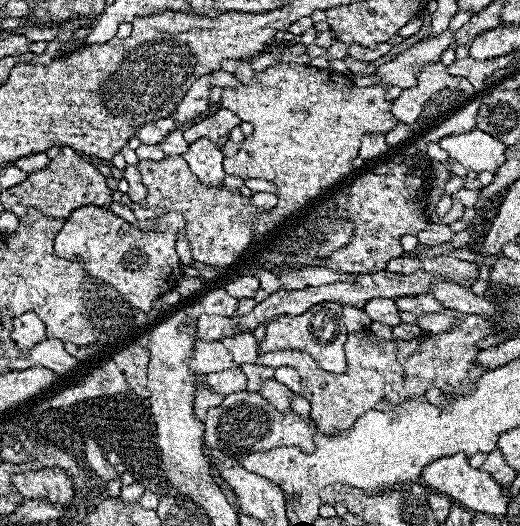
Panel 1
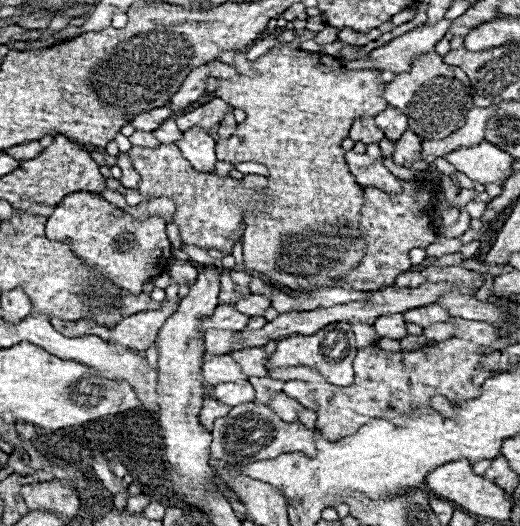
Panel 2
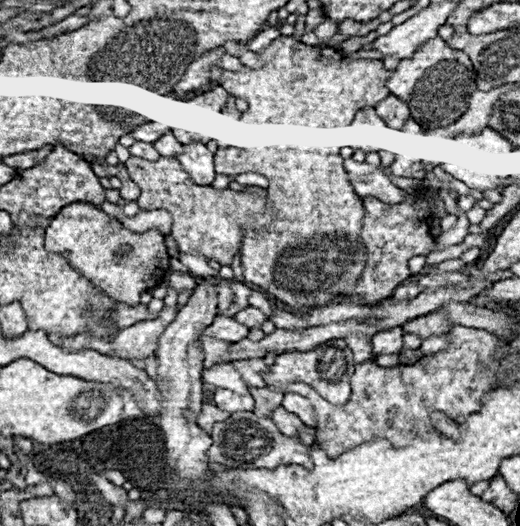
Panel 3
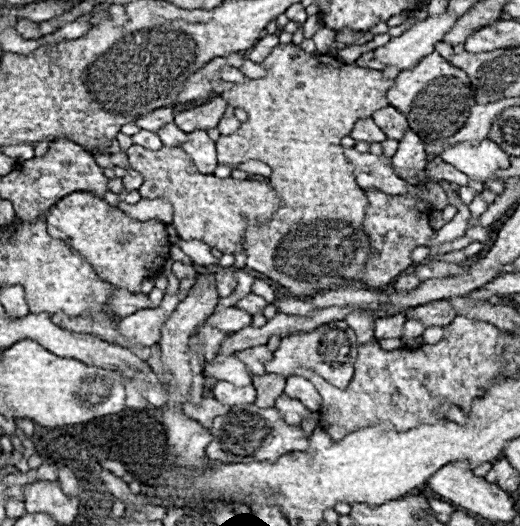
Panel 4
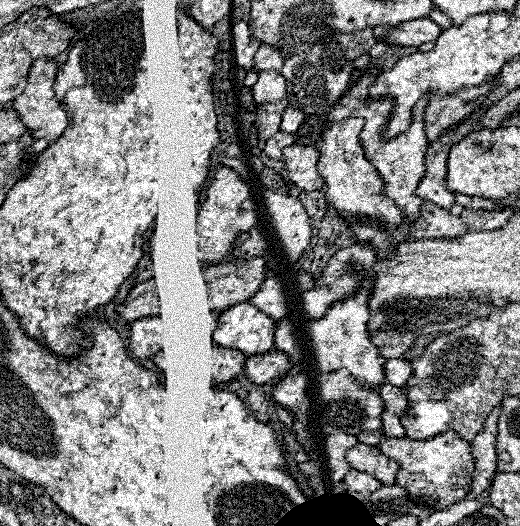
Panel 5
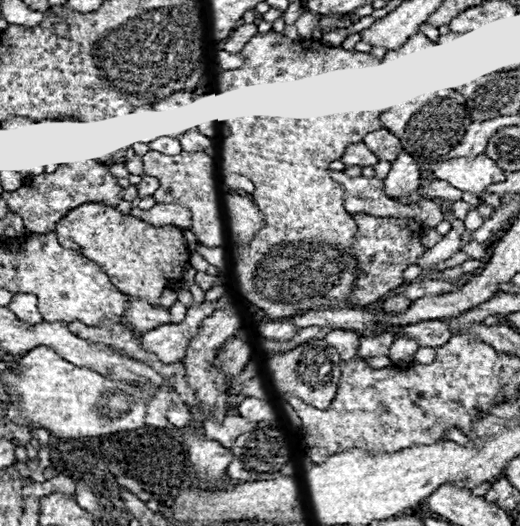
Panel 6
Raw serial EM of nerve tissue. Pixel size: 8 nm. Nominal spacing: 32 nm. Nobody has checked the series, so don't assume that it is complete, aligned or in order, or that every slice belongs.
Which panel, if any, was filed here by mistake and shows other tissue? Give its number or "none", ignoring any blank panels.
5

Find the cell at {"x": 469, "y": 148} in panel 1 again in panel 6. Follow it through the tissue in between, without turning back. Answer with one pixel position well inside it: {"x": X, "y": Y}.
{"x": 474, "y": 174}

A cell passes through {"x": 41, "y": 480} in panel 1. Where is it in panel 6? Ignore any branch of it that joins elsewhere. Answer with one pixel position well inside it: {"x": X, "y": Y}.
{"x": 62, "y": 512}

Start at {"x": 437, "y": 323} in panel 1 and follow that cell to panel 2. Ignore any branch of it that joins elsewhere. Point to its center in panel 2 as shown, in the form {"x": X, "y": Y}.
{"x": 436, "y": 333}

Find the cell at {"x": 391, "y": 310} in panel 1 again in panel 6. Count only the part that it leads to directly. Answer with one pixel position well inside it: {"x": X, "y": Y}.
{"x": 370, "y": 348}

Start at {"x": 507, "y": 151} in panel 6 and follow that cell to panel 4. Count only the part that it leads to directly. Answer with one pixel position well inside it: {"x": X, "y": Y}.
{"x": 516, "y": 131}

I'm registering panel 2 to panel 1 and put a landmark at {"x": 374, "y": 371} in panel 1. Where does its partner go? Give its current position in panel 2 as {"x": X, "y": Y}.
{"x": 380, "y": 382}

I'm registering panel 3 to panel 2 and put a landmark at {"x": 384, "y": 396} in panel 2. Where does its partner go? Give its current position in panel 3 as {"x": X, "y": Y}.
{"x": 381, "y": 414}

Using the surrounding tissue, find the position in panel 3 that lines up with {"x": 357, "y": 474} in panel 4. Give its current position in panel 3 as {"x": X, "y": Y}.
{"x": 354, "y": 492}

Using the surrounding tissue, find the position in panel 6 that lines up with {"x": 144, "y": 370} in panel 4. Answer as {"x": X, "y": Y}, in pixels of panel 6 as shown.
{"x": 165, "y": 389}

